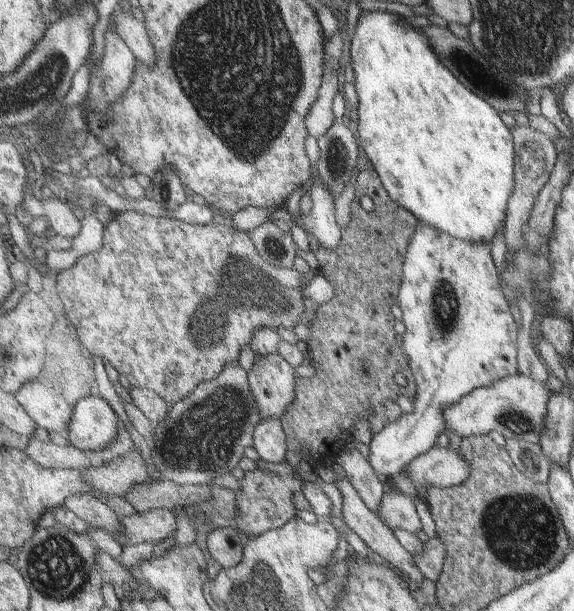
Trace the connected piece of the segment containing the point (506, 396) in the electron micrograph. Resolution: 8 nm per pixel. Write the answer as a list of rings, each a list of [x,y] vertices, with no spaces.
[[[520,372],[497,381],[489,387],[478,387],[468,395],[462,396],[457,403],[443,408],[441,413],[445,428],[442,433],[447,436],[449,431],[452,431],[461,439],[474,435],[486,435],[490,430],[496,430],[499,422],[502,428],[507,426],[521,435],[522,440],[529,443],[538,442],[548,400],[547,392],[543,383],[527,378]]]

